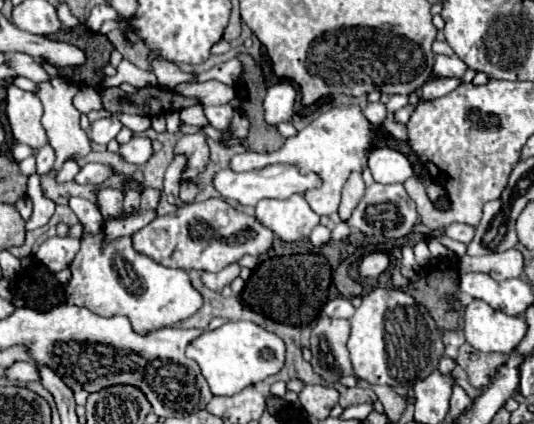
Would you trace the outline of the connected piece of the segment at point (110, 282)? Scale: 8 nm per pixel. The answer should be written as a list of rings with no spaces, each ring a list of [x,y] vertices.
[[[104,232],[98,234],[84,234],[80,238],[82,246],[76,258],[70,264],[72,270],[72,280],[66,284],[66,302],[74,306],[84,306],[88,310],[94,310],[96,314],[110,316],[110,314],[122,314],[130,320],[134,330],[138,334],[146,334],[150,330],[158,330],[164,326],[178,326],[182,320],[190,318],[200,310],[202,306],[202,296],[192,288],[186,270],[182,268],[168,268],[162,266],[160,262],[148,258],[146,254],[140,254],[132,248],[132,238],[122,236],[116,238],[108,244],[104,244]]]

